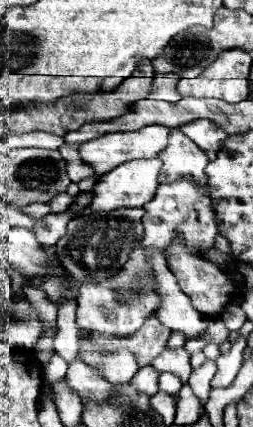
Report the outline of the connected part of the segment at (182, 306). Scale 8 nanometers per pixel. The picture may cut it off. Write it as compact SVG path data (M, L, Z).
M147 250L147 260L155 274L155 292L161 302L155 310L155 318L161 320L171 332L181 332L187 338L197 338L205 328L207 320L193 306L191 300L181 292L173 272L167 268L165 256L159 250Z

